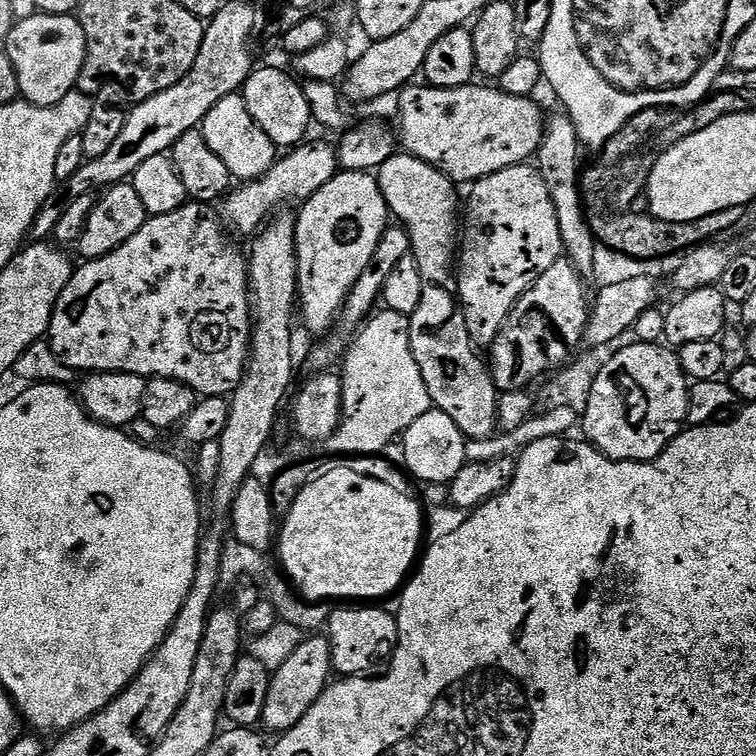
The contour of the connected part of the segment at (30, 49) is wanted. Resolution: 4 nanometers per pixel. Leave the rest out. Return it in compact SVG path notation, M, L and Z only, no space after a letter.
M37 14L13 23L6 41L21 97L34 106L54 106L75 88L86 54L86 38L75 15Z

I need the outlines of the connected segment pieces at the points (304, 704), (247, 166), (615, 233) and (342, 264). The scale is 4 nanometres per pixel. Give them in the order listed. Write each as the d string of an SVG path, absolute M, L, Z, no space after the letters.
M309 635L298 646L298 650L294 650L294 654L290 654L290 658L286 658L286 662L282 662L282 666L278 666L271 673L270 690L266 694L266 706L262 710L263 727L268 727L270 731L276 732L275 734L283 734L298 726L306 710L310 710L310 706L314 706L314 702L318 702L321 694L328 689L333 676L327 635Z
M243 95L222 98L222 102L218 102L218 106L210 110L210 114L206 114L202 131L206 138L206 146L210 146L210 150L214 150L214 154L222 158L226 170L230 170L233 181L261 180L276 164L278 159L276 144L270 142L266 130L262 130L262 126L258 126L258 122L250 118L250 110Z
M602 160L588 165L581 173L581 197L585 201L588 225L591 226L592 234L597 241L620 254L624 254L636 260L656 260L666 258L678 252L689 251L688 247L688 224L667 223L651 214L622 214L620 216L606 216L600 211L602 202L602 190L612 182L616 174L612 167L606 166Z
M337 171L334 178L330 178L330 182L326 182L326 186L322 186L322 190L318 190L309 200L303 201L302 207L299 209L298 219L296 221L296 253L298 254L298 312L304 315L304 324L312 332L320 332L324 334L335 325L341 308L344 307L346 298L350 294L350 290L354 286L354 282L358 282L358 274L362 274L362 270L366 270L366 266L370 266L370 258L374 258L374 250L378 250L378 242L382 238L385 228L390 224L390 213L388 204L384 201L384 195L380 189L379 179L372 172L346 172Z

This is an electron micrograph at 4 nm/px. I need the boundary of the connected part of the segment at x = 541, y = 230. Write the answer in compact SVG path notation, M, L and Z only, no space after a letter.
M531 163L515 164L506 170L498 170L471 185L468 200L466 196L466 215L462 220L462 243L458 248L458 279L460 282L459 307L466 318L466 330L473 345L491 346L506 322L510 310L518 298L532 283L556 260L561 259L564 243L558 230L558 214L554 202L550 202L550 190L542 182L539 171Z

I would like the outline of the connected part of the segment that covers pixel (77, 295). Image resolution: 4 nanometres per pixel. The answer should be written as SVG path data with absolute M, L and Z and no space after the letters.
M195 202L182 205L178 210L170 214L162 214L148 219L130 238L130 242L122 242L118 250L106 254L97 260L90 260L80 265L73 271L66 290L58 298L54 306L52 321L48 327L47 339L52 345L52 352L63 362L65 366L80 374L94 372L125 372L126 374L138 374L145 378L157 376L158 378L174 378L196 391L197 397L222 396L227 397L236 391L236 387L242 382L244 370L248 366L248 350L252 339L252 309L248 294L248 261L245 253L240 253L232 245L233 237L226 231L225 225L212 213L211 207Z

